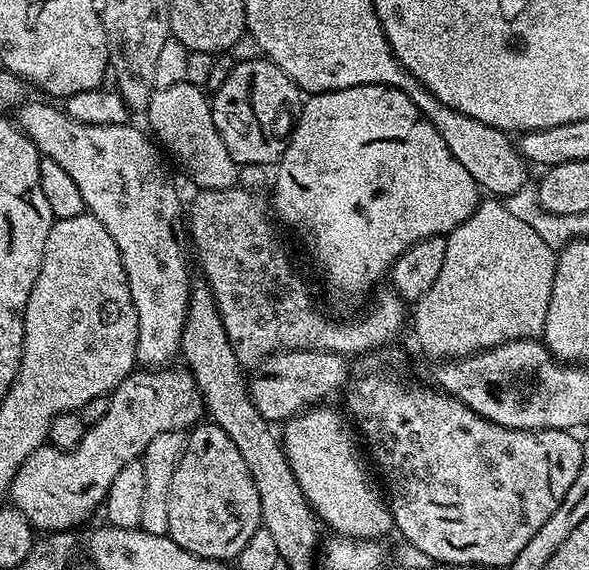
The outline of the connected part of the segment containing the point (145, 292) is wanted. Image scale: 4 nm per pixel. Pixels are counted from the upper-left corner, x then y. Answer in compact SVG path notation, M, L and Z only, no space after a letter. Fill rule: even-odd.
M30 98L25 104L19 105L16 109L16 123L45 159L58 163L71 176L72 182L76 182L76 187L84 198L86 212L95 216L100 226L104 226L104 230L112 234L112 242L116 242L120 250L120 258L128 278L128 290L136 306L137 363L146 368L169 365L173 361L170 359L177 357L182 347L192 281L190 264L186 261L186 252L182 249L181 238L178 237L178 219L181 216L183 219L184 204L178 201L178 192L166 173L166 164L158 153L159 145L146 132L147 137L140 129L133 128L133 123L127 122L120 126L88 126L84 122L68 118L61 107L53 108L52 105L45 104L50 102L42 100Z

